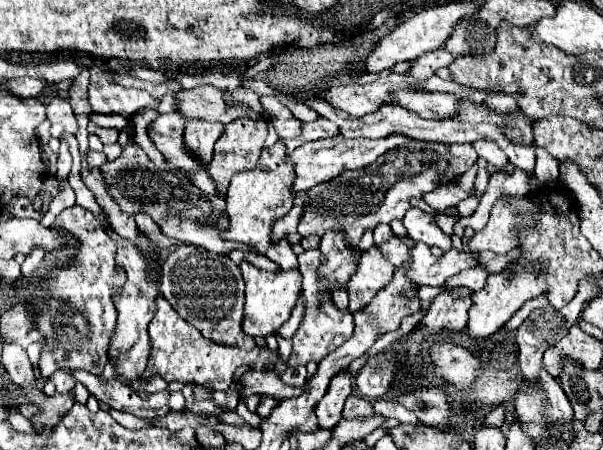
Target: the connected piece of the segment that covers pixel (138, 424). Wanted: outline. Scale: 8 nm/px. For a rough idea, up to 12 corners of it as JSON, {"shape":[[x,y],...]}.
{"shape":[[114,409],[108,413],[130,430],[149,427],[150,421]]}

